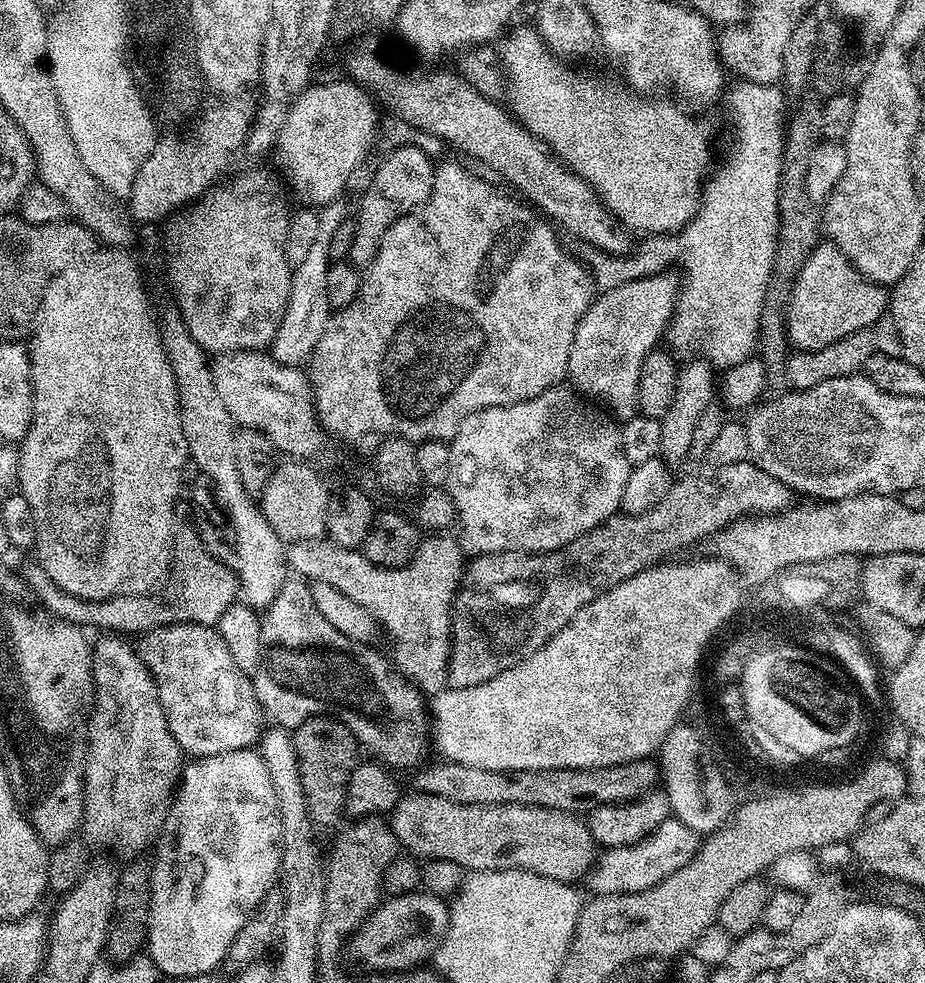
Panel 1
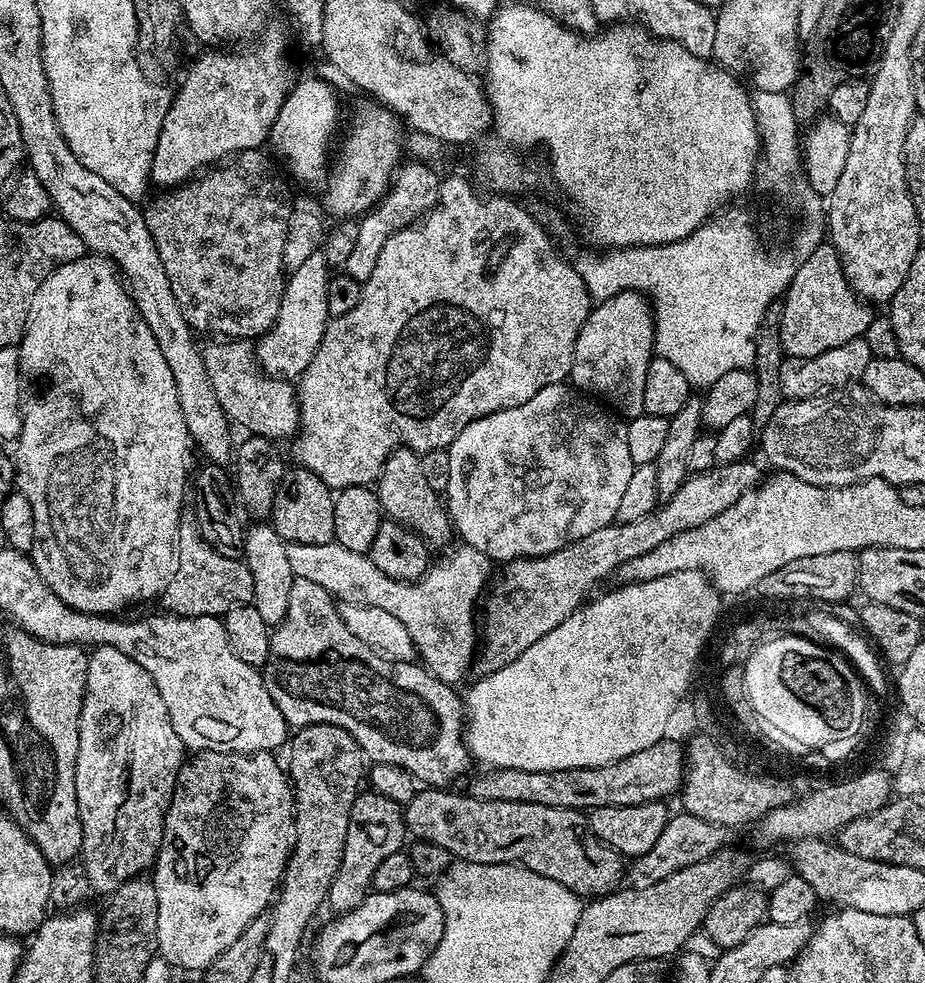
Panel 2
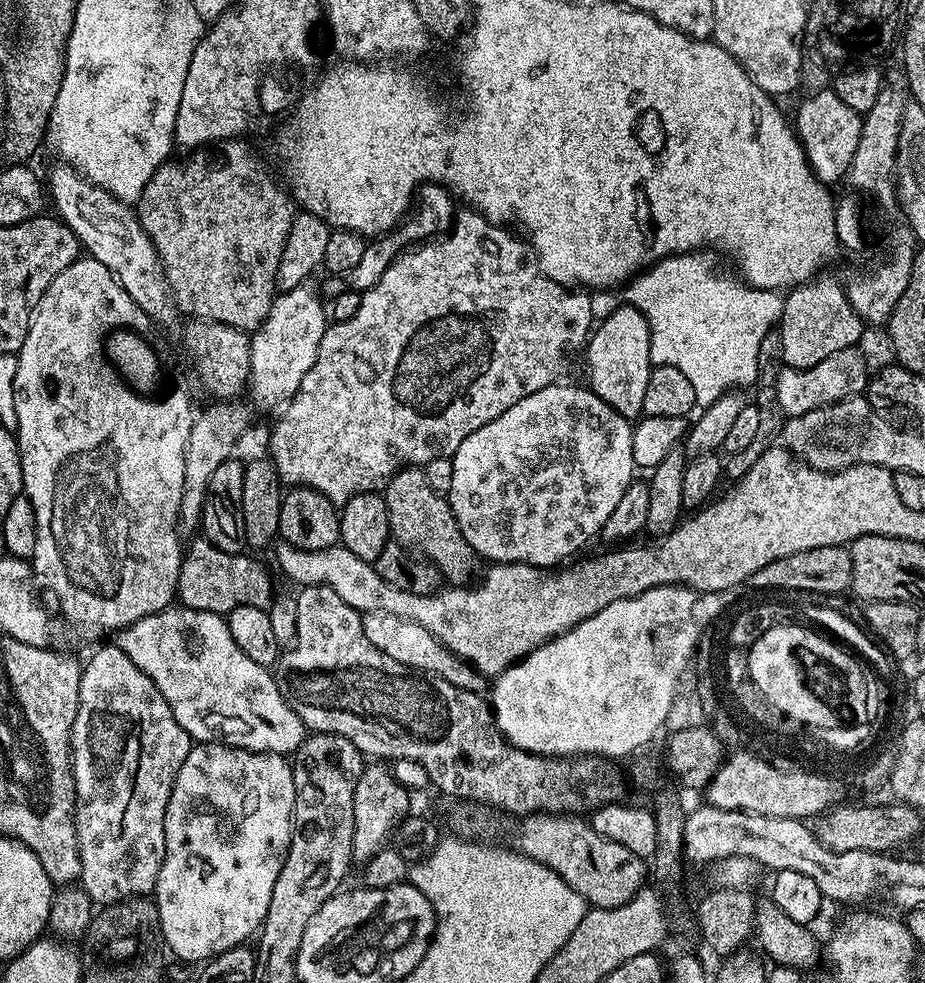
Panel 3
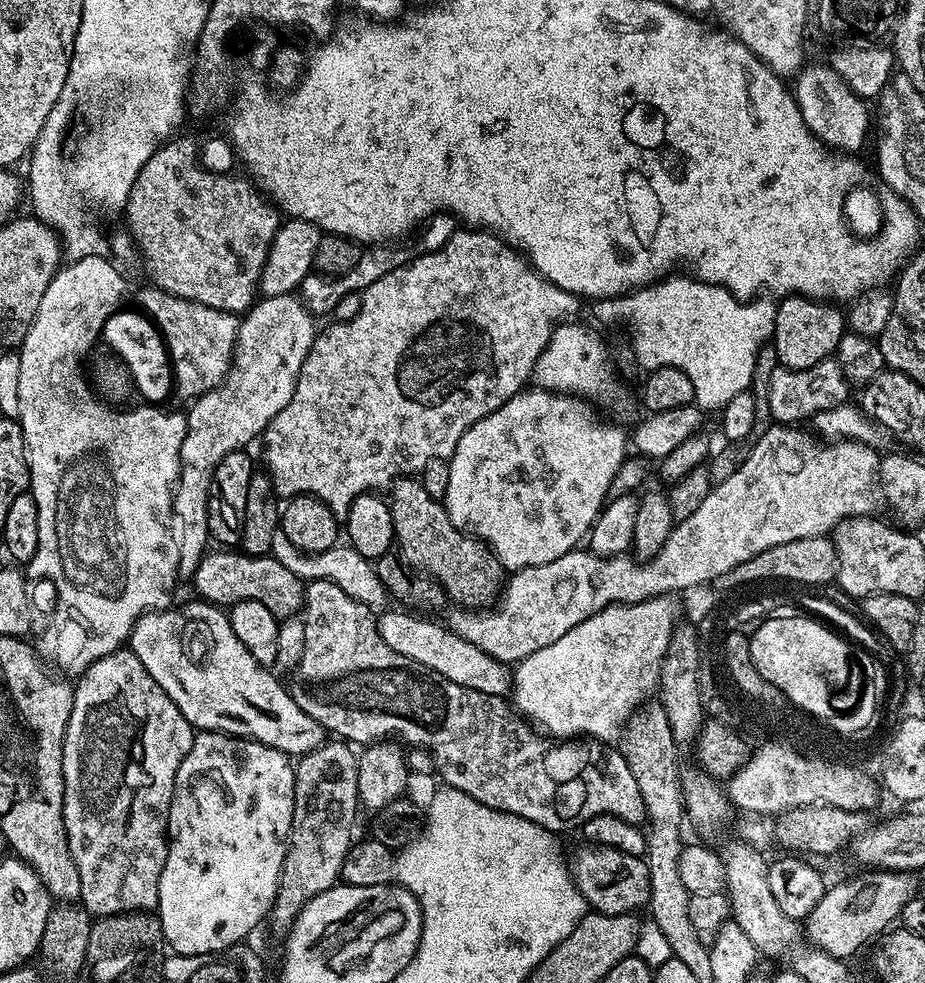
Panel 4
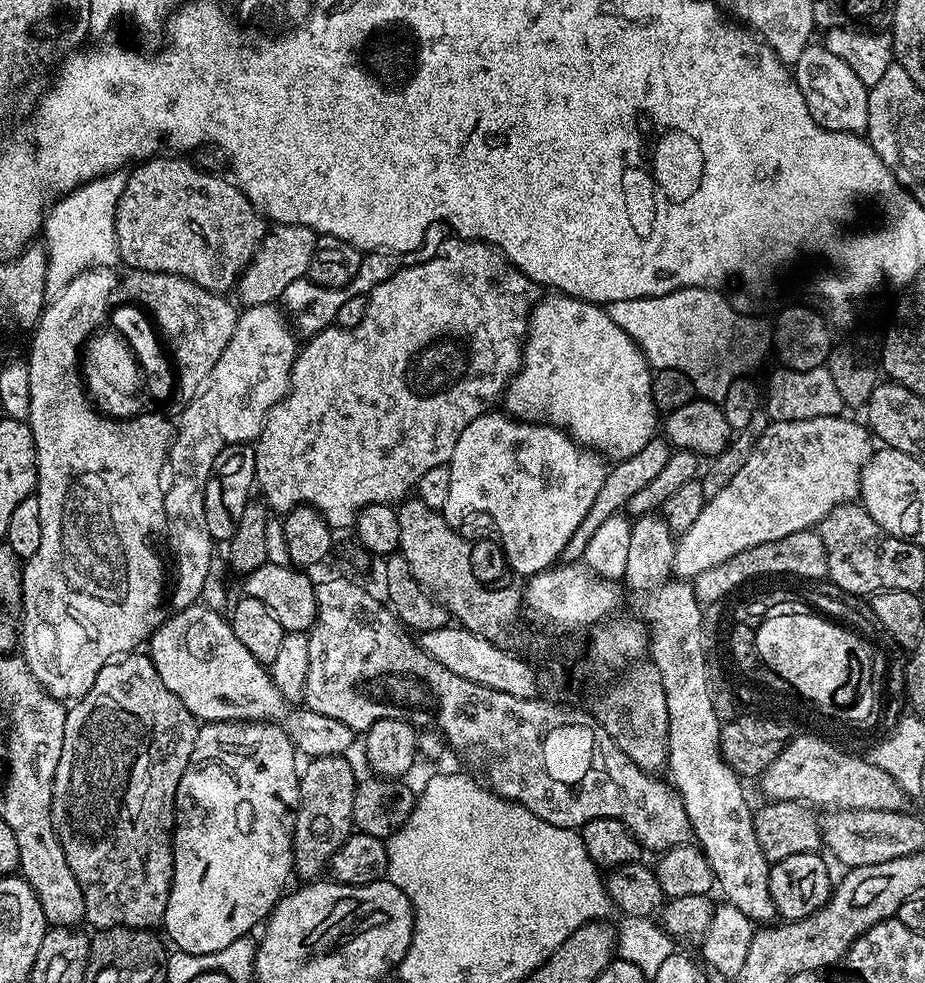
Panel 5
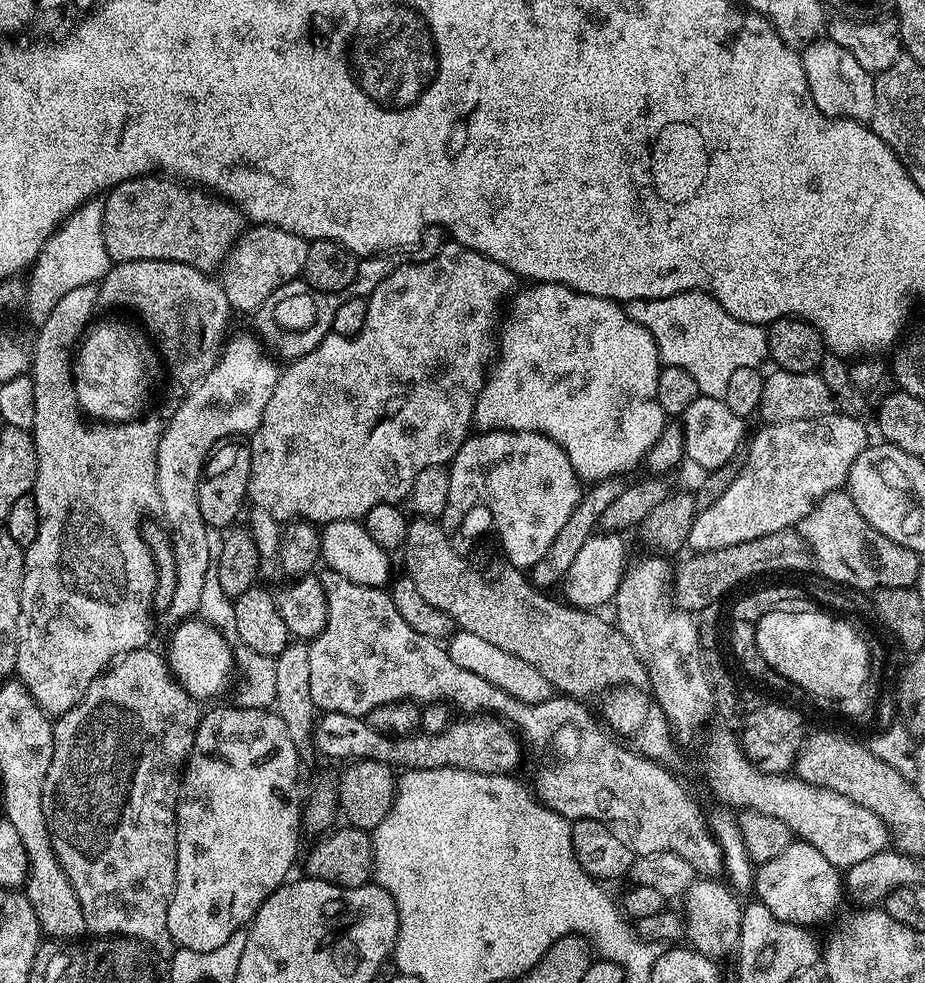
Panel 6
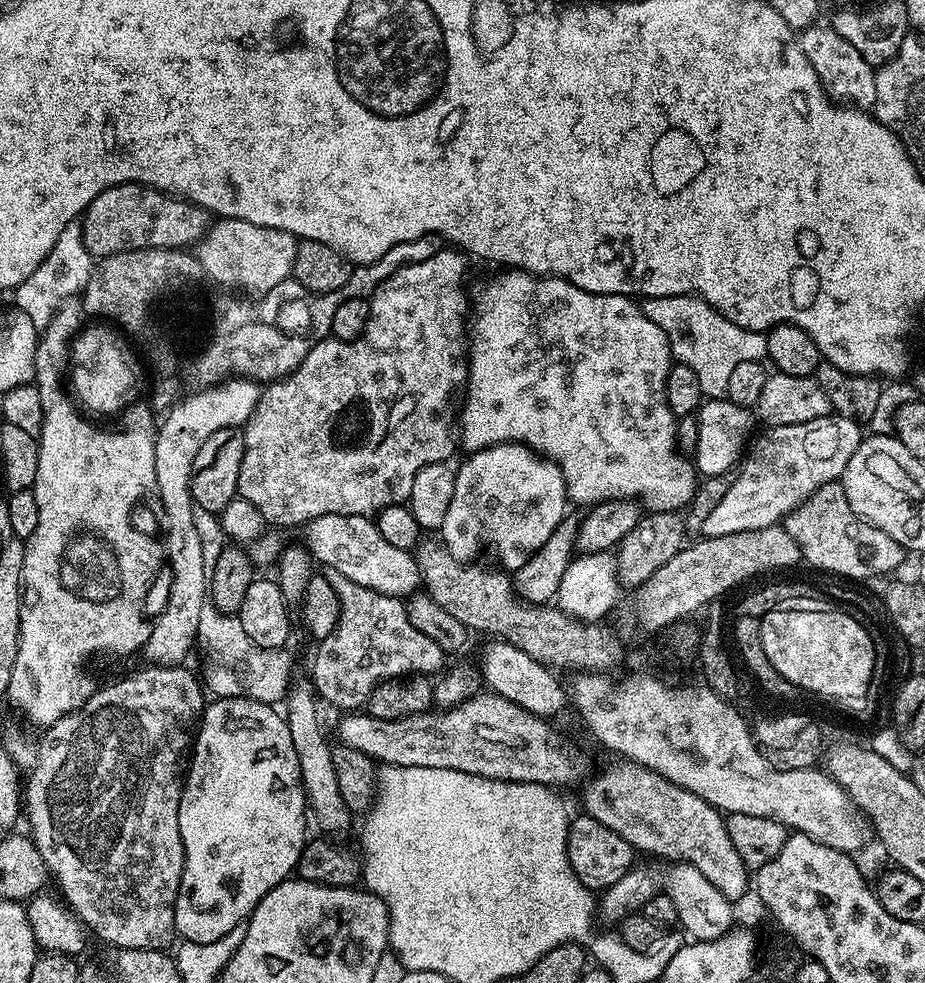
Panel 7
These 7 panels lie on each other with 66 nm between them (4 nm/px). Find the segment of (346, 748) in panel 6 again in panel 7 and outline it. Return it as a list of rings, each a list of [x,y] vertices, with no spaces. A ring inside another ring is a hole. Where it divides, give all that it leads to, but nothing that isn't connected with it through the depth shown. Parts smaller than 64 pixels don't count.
[[[481,690],[476,696],[444,711],[429,710],[419,712],[417,716],[407,716],[398,720],[383,720],[367,714],[341,716],[344,717],[336,728],[335,739],[354,750],[362,750],[362,754],[366,754],[381,765],[426,766],[428,769],[454,770],[491,780],[547,784],[556,790],[560,790],[563,784],[579,785],[589,775],[588,760],[574,741],[567,740],[560,732],[555,732],[545,717],[530,714],[522,706],[502,698],[491,690]]]

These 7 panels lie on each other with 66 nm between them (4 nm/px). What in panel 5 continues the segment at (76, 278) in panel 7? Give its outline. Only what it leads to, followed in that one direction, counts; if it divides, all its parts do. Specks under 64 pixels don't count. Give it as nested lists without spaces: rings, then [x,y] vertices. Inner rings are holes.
[[[123,171],[110,172],[88,184],[81,184],[47,209],[42,229],[45,241],[42,244],[48,254],[46,290],[49,297],[66,290],[66,286],[86,270],[115,269],[121,263],[116,237],[116,207],[118,198],[122,198],[125,179]]]

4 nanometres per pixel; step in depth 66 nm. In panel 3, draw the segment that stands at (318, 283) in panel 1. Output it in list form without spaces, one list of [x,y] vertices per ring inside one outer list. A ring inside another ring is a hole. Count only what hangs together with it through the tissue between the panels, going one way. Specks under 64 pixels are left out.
[[[308,286],[291,288],[288,292],[280,292],[273,300],[270,310],[263,322],[251,333],[250,374],[248,375],[247,395],[252,395],[256,404],[264,408],[272,408],[275,404],[283,405],[291,400],[292,395],[302,386],[302,378],[306,378],[306,370],[314,366],[314,358],[318,358],[318,346],[322,342],[322,334],[326,327],[326,304],[319,300]]]

